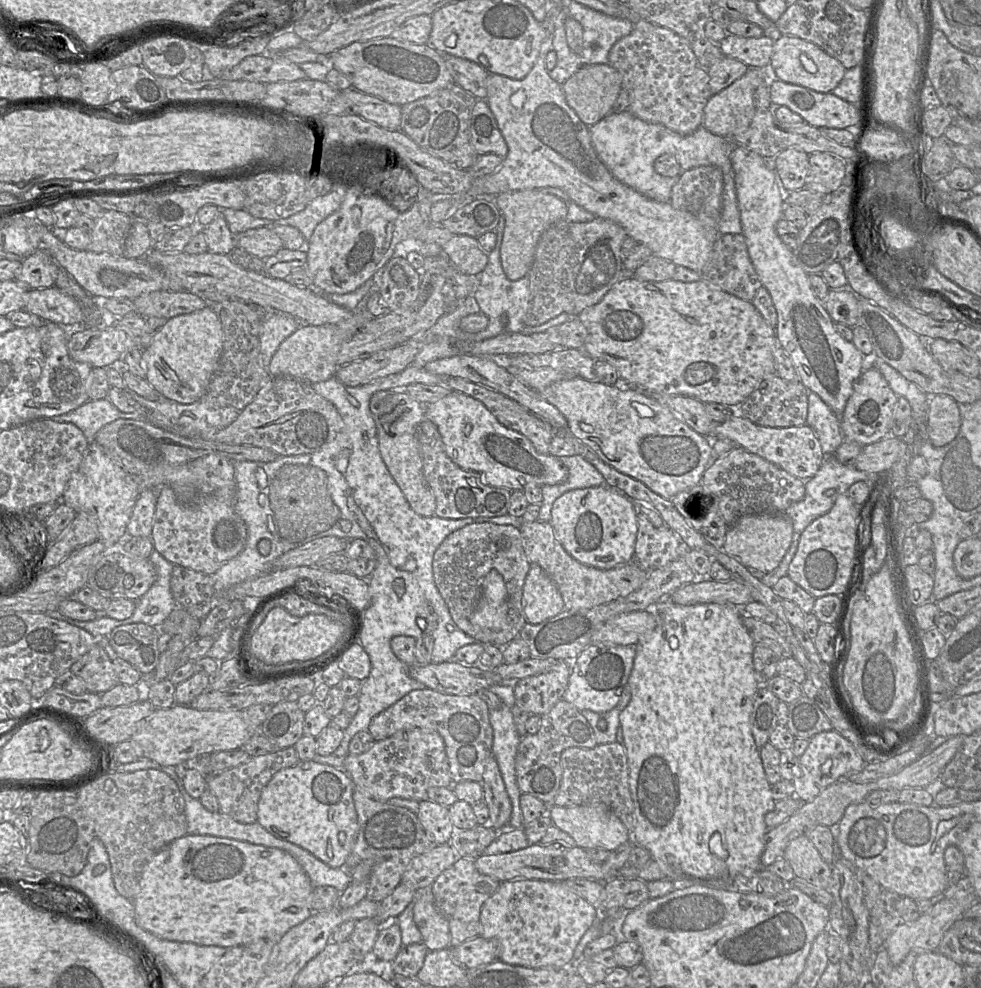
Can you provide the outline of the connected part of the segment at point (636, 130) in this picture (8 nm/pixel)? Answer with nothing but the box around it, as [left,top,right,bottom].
[590,111,742,234]

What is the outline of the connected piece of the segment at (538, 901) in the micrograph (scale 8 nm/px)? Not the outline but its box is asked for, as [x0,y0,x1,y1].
[480,880,600,968]

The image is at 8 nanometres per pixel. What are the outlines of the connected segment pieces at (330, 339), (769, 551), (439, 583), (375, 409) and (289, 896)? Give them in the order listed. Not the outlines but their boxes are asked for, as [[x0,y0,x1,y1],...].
[[268,324,353,384],[723,513,793,574],[433,523,530,648],[370,390,436,517],[133,834,314,948]]

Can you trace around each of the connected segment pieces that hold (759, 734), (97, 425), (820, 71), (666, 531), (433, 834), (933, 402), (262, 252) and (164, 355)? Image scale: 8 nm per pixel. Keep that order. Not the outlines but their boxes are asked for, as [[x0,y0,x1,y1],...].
[[751,686,780,749],[51,398,144,441],[769,35,846,93],[635,513,683,568],[417,800,455,846],[926,395,962,447],[235,225,283,260],[142,305,223,404]]

